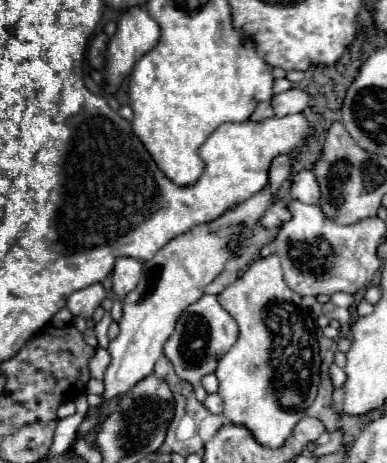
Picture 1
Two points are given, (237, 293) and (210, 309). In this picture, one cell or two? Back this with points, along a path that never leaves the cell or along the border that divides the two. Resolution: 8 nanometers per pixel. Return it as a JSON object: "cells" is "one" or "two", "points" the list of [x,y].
{"cells":"two","points":[[215,373],[220,358],[232,348],[238,341],[239,336],[237,322],[218,302],[216,293]]}

